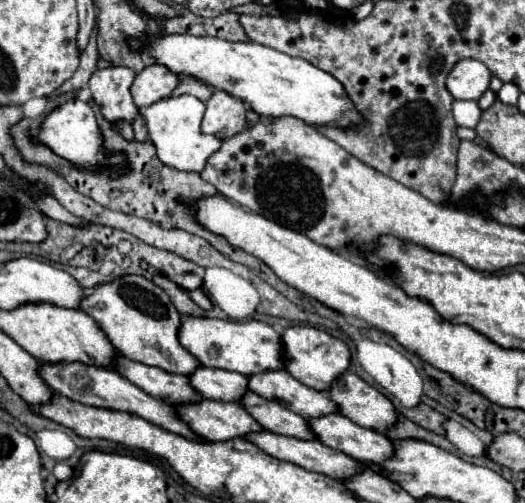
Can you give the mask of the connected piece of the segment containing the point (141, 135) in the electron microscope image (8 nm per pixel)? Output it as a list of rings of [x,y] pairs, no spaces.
[[[142,114],[136,116],[136,120],[132,122],[132,126],[134,126],[134,138],[138,142],[146,142],[148,140],[148,132],[146,132],[146,124],[144,124],[144,116]]]

